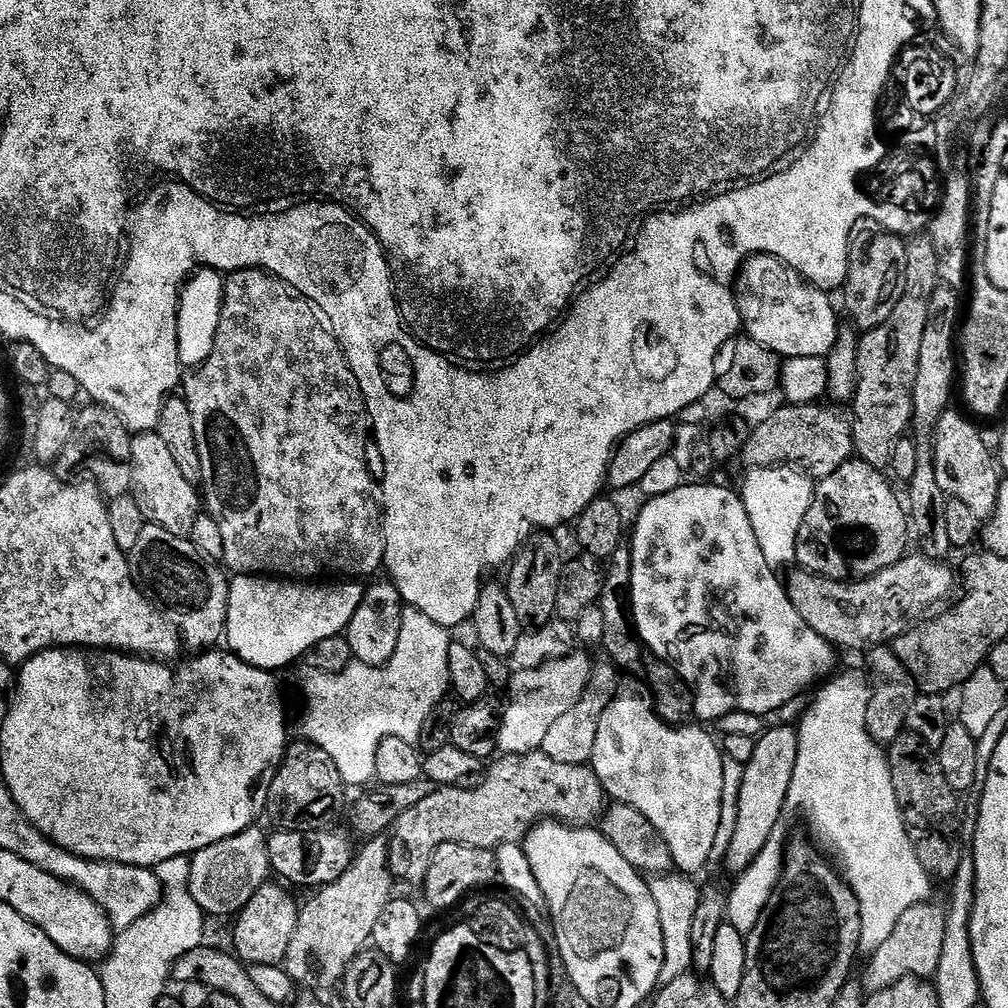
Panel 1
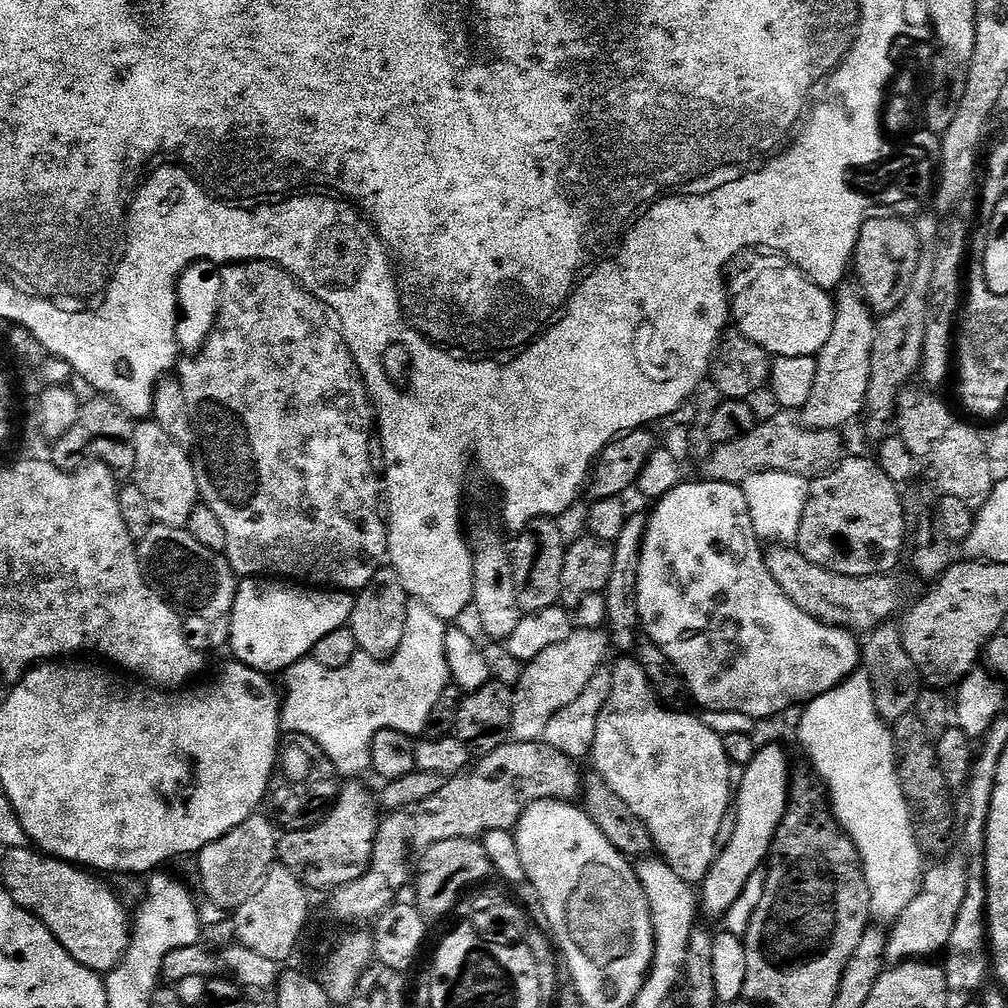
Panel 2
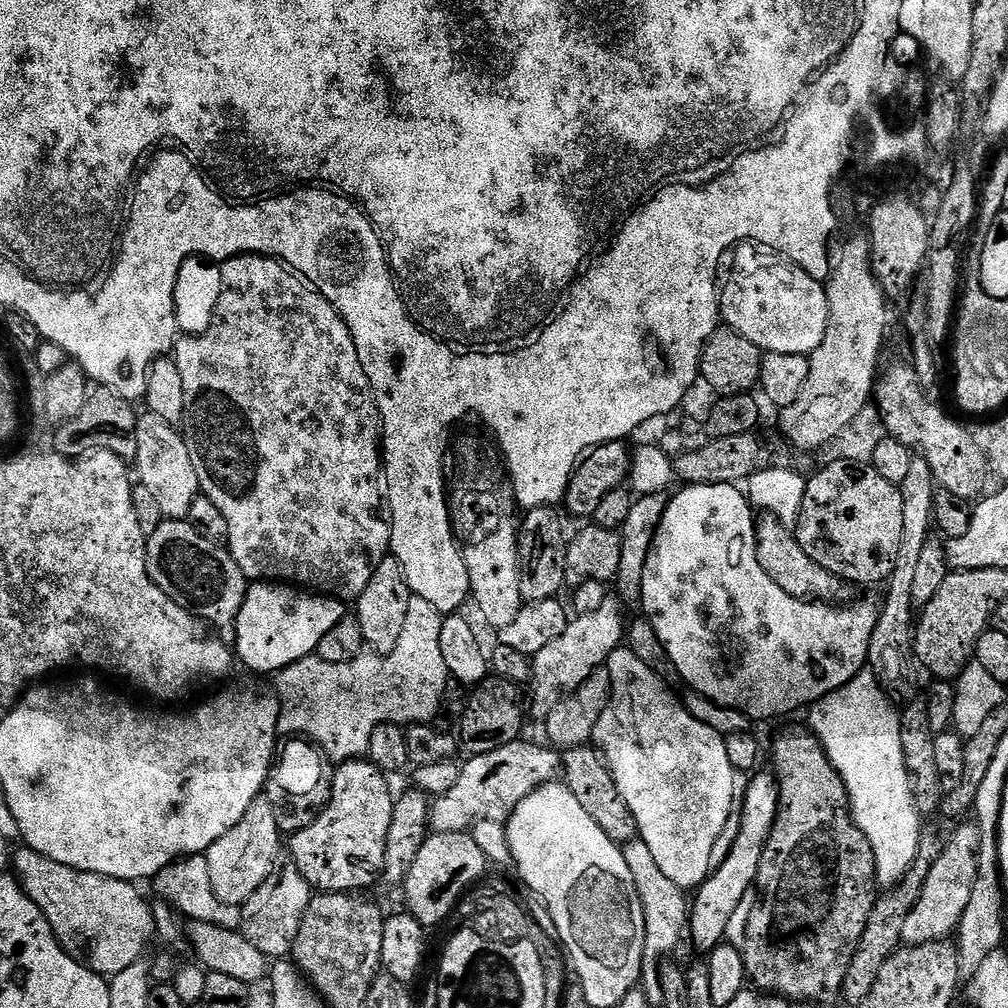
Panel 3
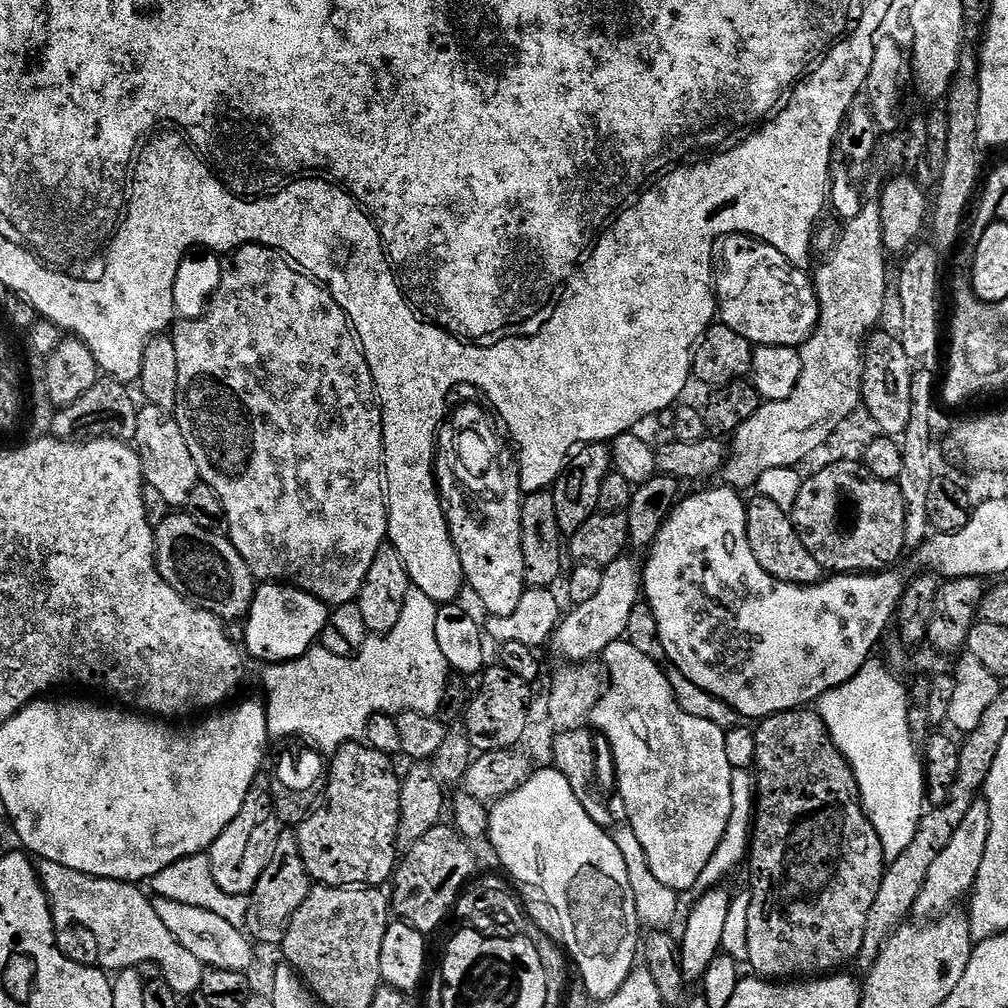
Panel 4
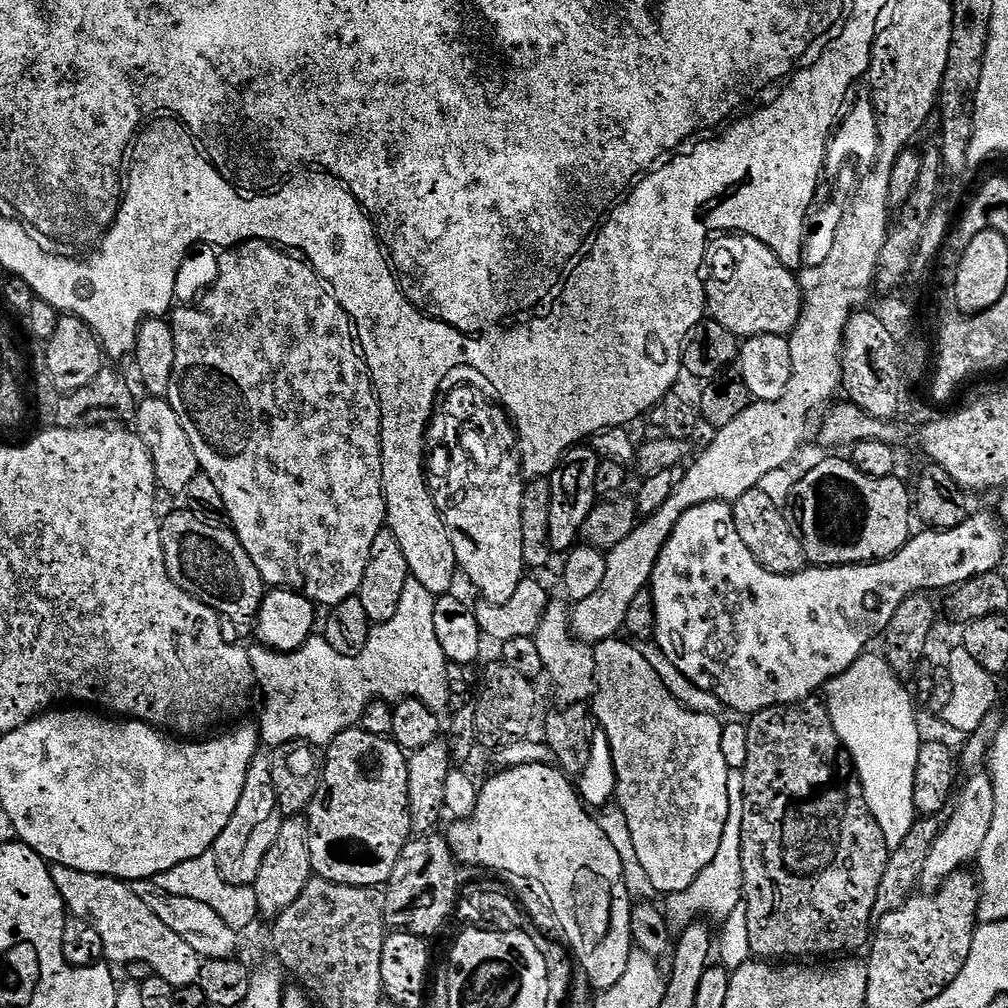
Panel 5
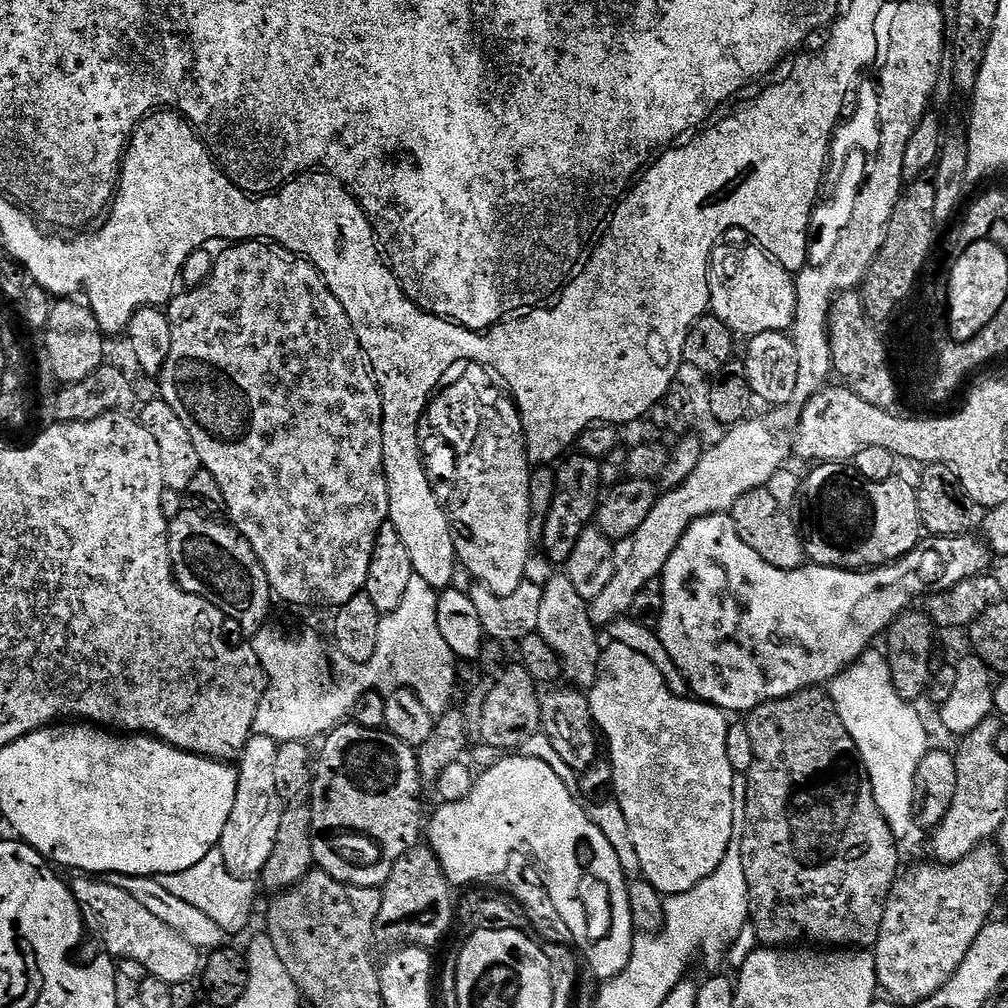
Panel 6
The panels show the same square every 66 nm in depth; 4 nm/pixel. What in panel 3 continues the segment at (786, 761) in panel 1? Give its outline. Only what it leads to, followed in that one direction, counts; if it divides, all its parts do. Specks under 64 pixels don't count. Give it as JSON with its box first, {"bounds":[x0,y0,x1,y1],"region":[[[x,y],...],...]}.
{"bounds":[687,770,780,952],"region":[[[760,770],[749,780],[752,781],[744,788],[742,801],[744,809],[739,809],[738,812],[740,818],[738,836],[734,838],[734,844],[730,846],[730,854],[726,854],[722,866],[712,869],[708,879],[695,889],[690,900],[687,931],[690,933],[690,940],[692,936],[693,942],[704,952],[710,951],[716,943],[724,940],[726,926],[734,910],[738,910],[738,902],[742,902],[742,898],[749,895],[750,889],[755,885],[758,862],[762,860],[766,838],[770,836],[770,830],[776,821],[780,795],[776,789],[775,775],[771,771]]]}

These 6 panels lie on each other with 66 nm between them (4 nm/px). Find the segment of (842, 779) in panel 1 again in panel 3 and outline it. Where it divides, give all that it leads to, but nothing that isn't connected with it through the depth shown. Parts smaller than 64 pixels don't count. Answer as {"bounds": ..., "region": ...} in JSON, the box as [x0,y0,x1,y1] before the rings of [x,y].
{"bounds":[807,670,922,886],"region":[[[865,670],[859,672],[850,682],[846,682],[846,686],[817,700],[807,713],[809,714],[807,723],[811,731],[816,733],[830,762],[838,770],[840,777],[844,779],[852,820],[860,827],[862,834],[866,834],[870,842],[876,863],[876,879],[884,886],[897,884],[906,874],[906,870],[910,870],[918,854],[922,827],[922,813],[916,806],[916,799],[912,793],[906,762],[902,754],[900,717],[897,709],[892,709],[888,702],[890,702],[889,697],[875,673]]]}

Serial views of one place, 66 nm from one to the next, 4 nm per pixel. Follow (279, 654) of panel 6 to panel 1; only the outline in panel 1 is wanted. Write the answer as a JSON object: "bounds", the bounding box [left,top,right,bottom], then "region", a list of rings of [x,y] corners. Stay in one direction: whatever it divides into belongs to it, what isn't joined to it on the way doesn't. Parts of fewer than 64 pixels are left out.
{"bounds":[300,607,454,785],"region":[[[405,607],[402,634],[398,634],[398,650],[384,667],[371,668],[354,662],[338,674],[307,673],[308,677],[300,684],[300,692],[304,695],[300,732],[311,747],[320,749],[332,760],[333,768],[338,770],[345,785],[371,785],[376,780],[374,754],[378,754],[378,742],[382,742],[382,738],[402,738],[405,742],[419,745],[422,722],[426,722],[430,710],[434,710],[434,706],[438,706],[438,702],[450,692],[448,655],[454,640],[448,636],[451,636],[449,629],[438,626],[438,622],[430,622],[430,618],[418,610]]]}

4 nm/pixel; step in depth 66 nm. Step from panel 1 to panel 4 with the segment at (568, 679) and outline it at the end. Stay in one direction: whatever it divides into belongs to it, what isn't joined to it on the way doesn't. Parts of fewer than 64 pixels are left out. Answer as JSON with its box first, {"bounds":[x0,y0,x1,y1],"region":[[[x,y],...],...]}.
{"bounds":[554,554,642,662],"region":[[[625,554],[620,559],[610,562],[602,574],[602,587],[590,602],[575,605],[572,613],[561,619],[556,629],[554,645],[568,662],[592,662],[603,657],[606,646],[625,639],[626,622],[630,622],[630,610],[642,600],[642,568]]]}

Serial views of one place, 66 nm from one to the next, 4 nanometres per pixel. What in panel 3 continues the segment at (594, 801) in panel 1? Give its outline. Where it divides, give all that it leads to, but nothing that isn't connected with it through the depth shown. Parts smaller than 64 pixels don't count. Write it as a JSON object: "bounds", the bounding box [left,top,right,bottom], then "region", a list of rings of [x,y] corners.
{"bounds":[428,738,562,832],"region":[[[519,738],[490,753],[469,755],[463,761],[458,782],[446,794],[431,801],[428,822],[432,832],[468,832],[474,822],[504,822],[511,812],[534,790],[553,783],[562,772],[562,756],[551,747],[531,744]]]}

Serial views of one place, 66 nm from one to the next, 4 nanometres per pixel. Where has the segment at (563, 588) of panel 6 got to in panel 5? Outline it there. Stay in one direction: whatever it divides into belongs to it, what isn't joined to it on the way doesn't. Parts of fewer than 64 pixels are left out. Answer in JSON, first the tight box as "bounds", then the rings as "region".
{"bounds":[534,599,596,705],"region":[[[553,599],[549,603],[542,618],[542,626],[536,631],[534,639],[538,646],[538,654],[542,654],[547,679],[552,679],[561,705],[587,705],[596,694],[596,653],[593,645],[585,644],[577,638],[572,630],[572,613],[569,605],[563,599],[560,600]]]}

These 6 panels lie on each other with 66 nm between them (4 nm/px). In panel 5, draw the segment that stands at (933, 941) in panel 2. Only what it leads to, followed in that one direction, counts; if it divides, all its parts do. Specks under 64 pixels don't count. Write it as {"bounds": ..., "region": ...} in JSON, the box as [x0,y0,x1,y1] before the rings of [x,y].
{"bounds":[922,774,996,886],"region":[[[976,774],[959,793],[955,801],[956,813],[941,827],[940,836],[930,850],[930,858],[926,858],[926,870],[922,880],[926,885],[939,886],[948,883],[958,872],[965,871],[968,863],[979,861],[982,842],[986,842],[986,834],[990,834],[991,823],[994,822],[996,802],[991,779],[984,774]]]}

